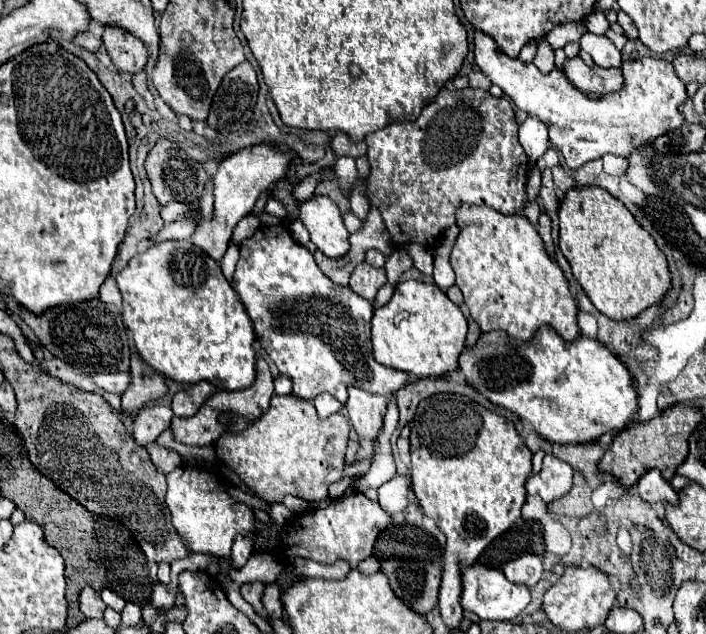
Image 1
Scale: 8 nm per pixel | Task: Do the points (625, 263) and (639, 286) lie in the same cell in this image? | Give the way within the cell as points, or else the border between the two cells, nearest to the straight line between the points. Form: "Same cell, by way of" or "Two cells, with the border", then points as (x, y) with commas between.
Same cell, by way of (632, 276)

